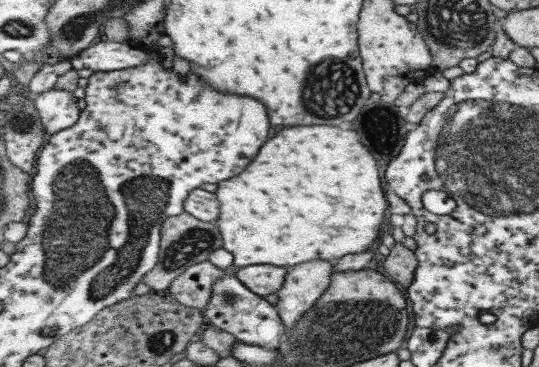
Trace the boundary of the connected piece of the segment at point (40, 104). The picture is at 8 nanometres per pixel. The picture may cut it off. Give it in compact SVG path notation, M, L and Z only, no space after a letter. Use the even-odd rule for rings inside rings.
M56 87L35 95L35 105L48 136L72 128L81 117L78 98L69 90Z

